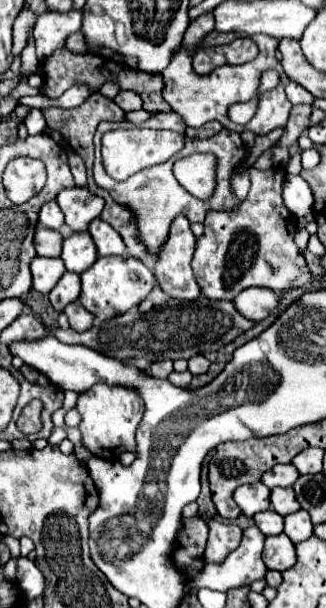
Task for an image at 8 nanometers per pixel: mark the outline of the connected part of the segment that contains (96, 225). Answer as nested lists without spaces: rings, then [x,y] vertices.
[[[93,219],[89,225],[89,233],[97,245],[97,253],[103,255],[121,255],[125,251],[125,243],[121,235],[109,227],[109,223],[103,223],[101,219]]]

